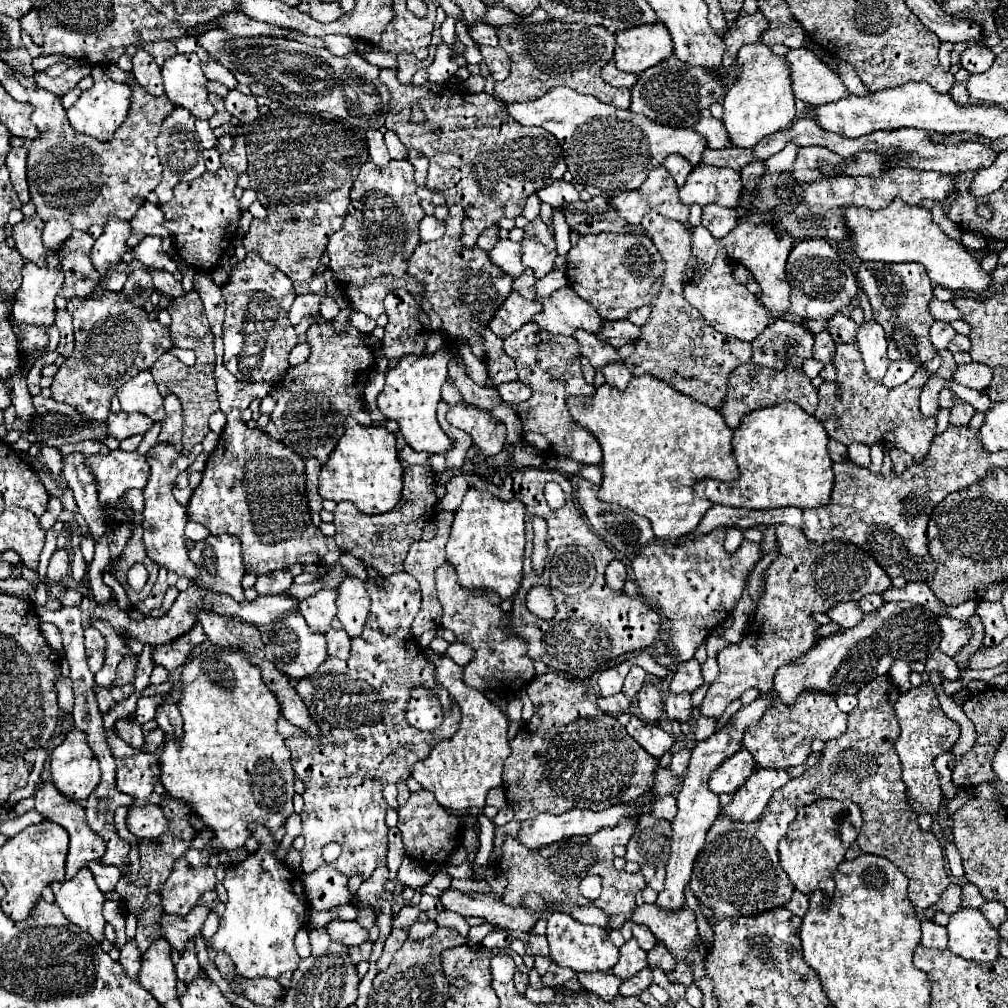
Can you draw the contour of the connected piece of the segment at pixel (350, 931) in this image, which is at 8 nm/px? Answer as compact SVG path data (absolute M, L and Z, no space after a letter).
M342 920L330 922L328 934L332 940L338 940L348 946L358 946L358 944L366 942L366 938L368 938L368 930L362 930L362 926L358 926L358 922L342 922Z

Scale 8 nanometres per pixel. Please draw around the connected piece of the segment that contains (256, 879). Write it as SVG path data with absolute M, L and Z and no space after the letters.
M254 824L254 838L260 840L260 850L250 854L244 862L238 862L238 864L232 864L226 868L226 876L224 876L224 886L228 890L228 902L226 902L226 910L224 914L220 916L220 926L218 926L218 932L208 940L208 946L214 948L216 952L226 952L238 974L244 976L244 978L260 978L260 976L268 976L268 978L274 978L278 980L284 988L290 986L290 980L292 980L292 974L294 970L298 968L298 954L294 950L294 938L298 934L300 928L306 926L308 922L308 914L306 910L310 908L308 900L306 900L306 894L302 890L302 880L298 880L290 868L286 868L286 864L278 862L272 854L274 854L274 848L278 848L280 844L274 842L272 834L264 828L264 826L258 826Z

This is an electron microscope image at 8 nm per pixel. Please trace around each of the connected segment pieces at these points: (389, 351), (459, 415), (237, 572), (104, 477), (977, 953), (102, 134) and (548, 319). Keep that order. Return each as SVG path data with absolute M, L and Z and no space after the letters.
M392 290L386 300L386 336L382 342L384 354L388 360L402 358L406 354L422 354L426 348L426 340L432 334L430 318L414 302L412 294L406 290Z
M470 404L454 406L446 414L446 420L452 426L462 428L464 432L468 432L472 436L474 446L484 456L494 456L504 448L506 426L502 426L500 422L494 422L490 418L488 410L482 410L482 408L470 406Z
M228 534L222 536L208 536L202 542L196 542L194 550L190 552L190 560L194 560L200 568L200 578L196 580L196 586L218 592L218 594L228 594L234 600L242 602L244 600L244 588L242 588L242 578L246 574L242 554L240 554L240 540Z
M114 450L108 456L94 454L86 458L86 468L98 482L98 498L104 508L116 506L126 490L142 490L150 476L146 454L124 450Z
M958 910L950 916L946 928L950 936L950 952L978 962L994 962L994 958L998 958L1000 934L996 928L986 924L986 918L982 918L980 910Z
M94 68L92 74L96 76L96 82L90 90L84 90L82 96L78 98L78 102L68 110L68 118L70 124L76 132L80 134L88 134L94 136L98 140L110 140L114 136L114 132L118 130L118 126L122 126L122 122L128 116L130 110L130 98L132 98L132 90L128 84L118 84L114 80L110 80L102 68Z
M570 286L556 290L542 302L542 306L544 310L534 318L534 322L552 334L574 336L574 332L580 328L598 334L602 328L602 318L596 314L596 310L578 298Z

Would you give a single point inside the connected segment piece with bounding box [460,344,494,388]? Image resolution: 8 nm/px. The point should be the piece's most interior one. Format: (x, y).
(475, 369)

